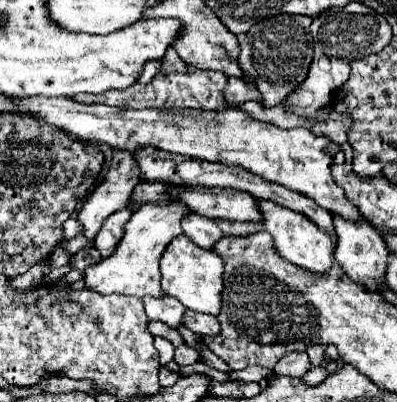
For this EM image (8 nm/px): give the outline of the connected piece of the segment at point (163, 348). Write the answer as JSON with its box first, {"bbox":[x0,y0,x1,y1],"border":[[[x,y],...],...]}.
{"bbox":[154,337,174,367],"border":[[[154,337],[154,347],[160,353],[160,365],[162,367],[166,367],[170,361],[174,361],[174,345],[170,341],[160,339],[160,337]]]}

